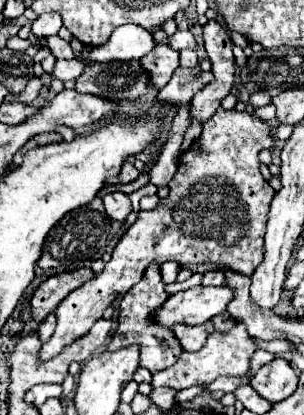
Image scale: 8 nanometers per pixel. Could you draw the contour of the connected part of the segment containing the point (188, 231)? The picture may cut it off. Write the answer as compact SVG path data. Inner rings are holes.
M218 108L216 114L204 124L200 138L180 154L178 160L178 172L174 180L168 184L170 194L158 202L154 210L140 210L136 222L126 230L126 234L120 238L112 252L112 260L104 266L102 272L94 274L92 280L82 284L80 288L72 290L56 308L58 326L50 338L40 350L42 360L50 360L56 354L64 350L72 340L86 334L96 320L102 318L102 312L124 292L128 292L144 274L146 266L152 262L166 262L176 260L180 266L194 266L194 264L210 264L210 266L222 266L234 272L240 272L242 276L252 276L254 268L260 264L264 254L264 232L266 232L266 218L268 208L274 190L260 174L260 162L258 152L262 148L272 146L270 126L262 120L258 120L250 112L236 112L236 110L224 110Z

